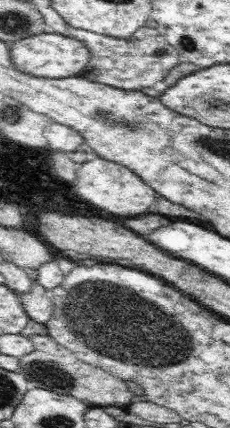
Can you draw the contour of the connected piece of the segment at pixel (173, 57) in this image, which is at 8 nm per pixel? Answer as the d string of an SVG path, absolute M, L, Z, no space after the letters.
M70 26L70 35L89 46L89 64L80 75L114 88L132 91L152 88L156 82L162 82L168 72L181 62L178 51L169 47L163 36L152 27L142 26L130 37L113 37Z

